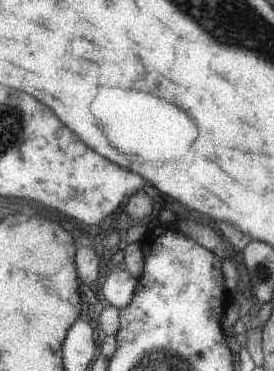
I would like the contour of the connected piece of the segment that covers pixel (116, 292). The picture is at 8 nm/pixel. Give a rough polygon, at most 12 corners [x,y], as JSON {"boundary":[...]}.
{"boundary":[[115,270],[102,295],[119,310],[135,297],[139,280],[128,270]]}

